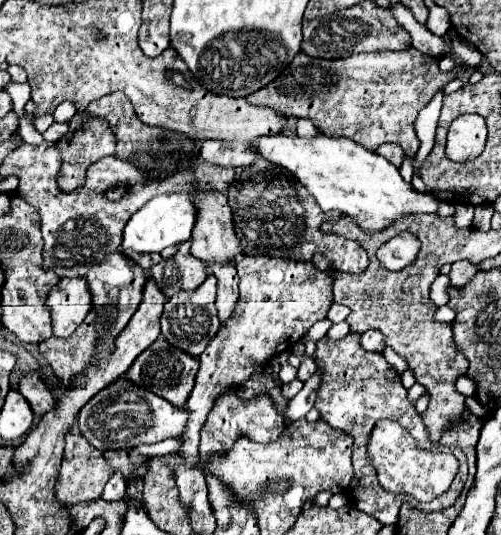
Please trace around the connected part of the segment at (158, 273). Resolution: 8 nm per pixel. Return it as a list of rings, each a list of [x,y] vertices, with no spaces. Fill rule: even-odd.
[[[189,242],[179,246],[179,252],[169,260],[163,260],[151,268],[151,276],[159,290],[171,298],[179,290],[195,290],[207,278],[207,264],[193,258]]]

